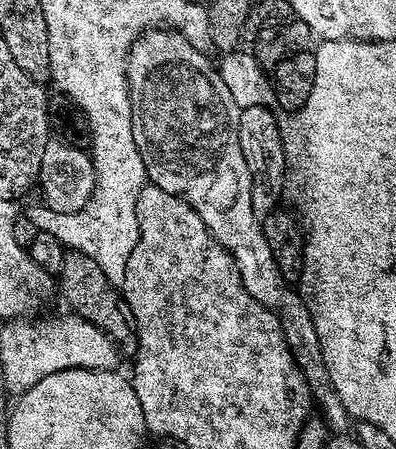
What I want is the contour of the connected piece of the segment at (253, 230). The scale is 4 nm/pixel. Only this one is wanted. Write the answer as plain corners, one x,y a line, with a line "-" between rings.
163,27
145,29
128,49
124,74
128,80
132,130
134,143
142,155
147,180
162,187
162,191
175,197
183,197
190,203
190,207
198,215
198,219
202,219
215,241
234,259
246,291
250,291
250,295
254,295
254,299
258,299
278,319
282,335
290,347
296,365
302,371
312,400
318,409
320,405
324,412
322,417
327,428
332,431
347,430
344,428
350,425
350,418
346,407
342,407
342,399
338,399
338,391
334,391
330,383
330,371
326,371
326,359
322,359
322,347
318,331
314,327
314,319
303,296
290,287
282,271
278,271
278,263
274,263
270,255
270,243
266,243
264,226
252,206
252,180
238,139
241,106
234,103
234,95
230,95
226,83
222,83
219,68
208,61
211,60
205,54
199,53
183,35
174,29

